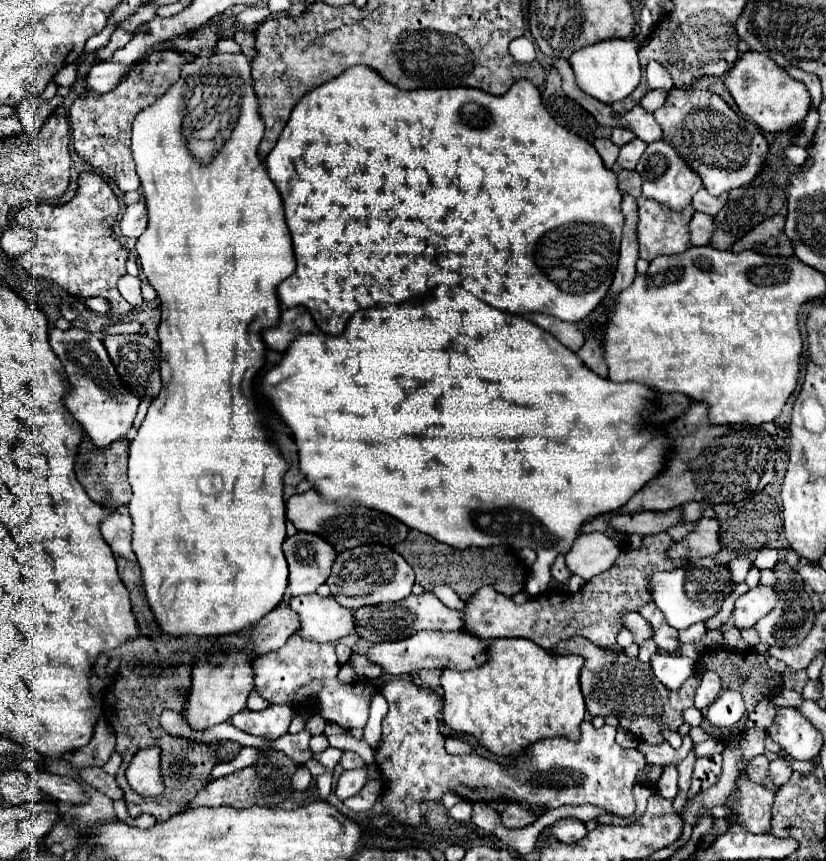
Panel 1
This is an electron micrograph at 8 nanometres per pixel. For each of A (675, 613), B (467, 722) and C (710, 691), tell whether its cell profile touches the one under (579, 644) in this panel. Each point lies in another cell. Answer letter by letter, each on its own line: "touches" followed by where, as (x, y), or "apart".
A: apart
B: touches (579, 673)
C: touches (695, 692)

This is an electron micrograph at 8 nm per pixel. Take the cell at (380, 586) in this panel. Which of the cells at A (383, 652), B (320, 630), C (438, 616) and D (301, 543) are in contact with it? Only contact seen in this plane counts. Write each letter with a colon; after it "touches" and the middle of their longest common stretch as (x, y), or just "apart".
A: apart
B: touches (340, 603)
C: touches (382, 603)
D: touches (331, 567)

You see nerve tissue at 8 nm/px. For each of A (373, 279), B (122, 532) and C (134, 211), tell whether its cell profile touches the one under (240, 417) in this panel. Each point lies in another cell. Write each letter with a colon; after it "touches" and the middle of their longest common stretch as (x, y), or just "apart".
A: touches (288, 230)
B: touches (130, 538)
C: touches (147, 216)

